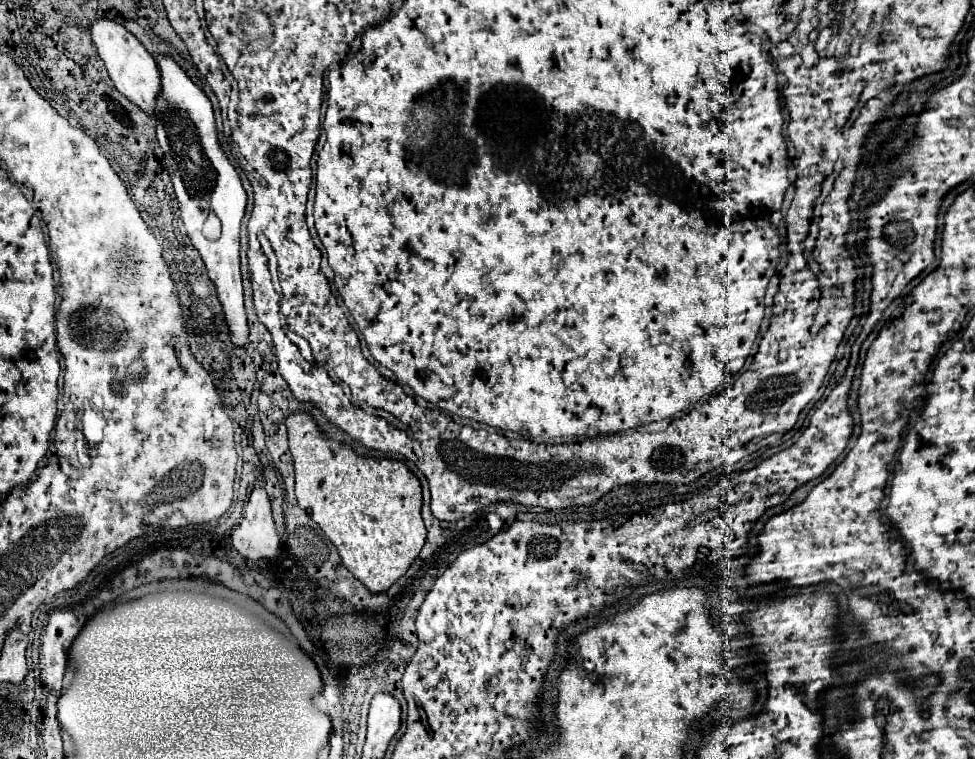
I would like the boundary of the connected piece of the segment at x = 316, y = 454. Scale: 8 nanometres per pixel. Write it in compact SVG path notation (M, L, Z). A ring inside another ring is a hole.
M295 412L285 420L289 430L289 450L295 466L295 494L299 506L319 524L325 536L335 544L347 570L371 592L385 592L399 576L407 572L425 544L425 524L421 518L421 484L401 460L367 458L351 446L325 436L315 418L307 412Z

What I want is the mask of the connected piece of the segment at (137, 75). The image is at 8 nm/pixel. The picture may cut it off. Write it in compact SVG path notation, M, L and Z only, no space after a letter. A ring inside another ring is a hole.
M107 18L95 20L91 24L91 40L93 40L95 50L99 52L99 58L105 62L105 68L115 88L123 96L127 96L131 102L135 102L143 112L153 116L155 98L159 94L159 70L157 70L153 56L145 50L145 46L131 32L127 32L121 24L107 20Z

